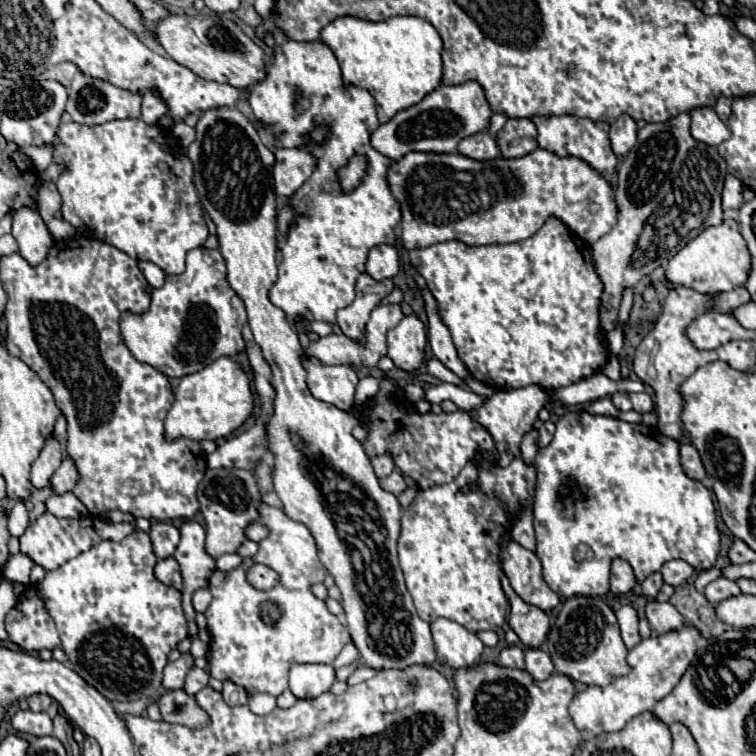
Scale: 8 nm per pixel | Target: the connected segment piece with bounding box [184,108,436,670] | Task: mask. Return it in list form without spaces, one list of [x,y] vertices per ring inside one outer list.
[[[222,108],[222,110],[208,110],[200,116],[198,124],[196,124],[196,140],[186,148],[188,158],[192,160],[192,166],[194,166],[194,176],[192,176],[192,182],[196,186],[196,192],[200,196],[200,202],[204,206],[204,210],[208,212],[208,216],[212,218],[212,222],[216,224],[216,236],[218,236],[218,248],[220,248],[220,254],[226,262],[226,278],[228,278],[228,284],[230,288],[240,296],[240,300],[244,302],[246,306],[246,314],[248,314],[248,326],[254,334],[254,342],[258,344],[258,348],[262,350],[262,356],[264,360],[270,364],[270,370],[272,370],[272,388],[276,392],[274,396],[274,412],[272,412],[272,418],[268,420],[266,424],[266,434],[268,434],[268,450],[274,458],[274,468],[272,468],[272,484],[274,484],[274,492],[276,496],[282,500],[284,504],[284,514],[296,522],[302,522],[310,528],[314,540],[316,540],[316,546],[318,546],[318,558],[320,562],[324,564],[324,568],[332,574],[336,586],[340,588],[342,592],[342,606],[344,606],[344,612],[346,612],[346,620],[348,620],[348,630],[350,630],[350,636],[358,648],[358,652],[362,654],[362,660],[366,666],[370,668],[376,668],[376,670],[384,670],[384,668],[406,668],[406,666],[412,666],[412,664],[424,664],[424,666],[430,666],[434,660],[436,660],[436,652],[434,652],[434,642],[432,642],[432,634],[430,634],[430,624],[424,622],[418,614],[416,614],[416,608],[412,604],[412,596],[408,594],[406,586],[404,586],[404,578],[402,578],[402,570],[398,566],[398,554],[396,554],[396,542],[398,542],[398,534],[400,534],[400,516],[402,516],[402,508],[396,500],[394,494],[386,492],[380,488],[378,484],[378,478],[372,470],[372,464],[362,448],[362,444],[352,436],[352,428],[358,424],[358,420],[354,418],[352,412],[344,412],[328,402],[322,402],[318,398],[314,398],[306,386],[306,370],[302,368],[302,358],[304,358],[304,348],[300,346],[298,342],[298,334],[292,330],[292,326],[288,324],[286,320],[286,314],[274,306],[270,300],[268,300],[268,292],[272,288],[272,284],[276,282],[276,256],[278,256],[278,238],[276,238],[276,192],[274,192],[274,182],[272,182],[272,166],[274,166],[274,154],[272,150],[268,150],[254,124],[236,108]]]

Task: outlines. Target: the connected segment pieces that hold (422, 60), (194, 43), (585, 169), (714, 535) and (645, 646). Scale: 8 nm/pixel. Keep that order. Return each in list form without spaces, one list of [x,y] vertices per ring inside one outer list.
[[[344,16],[320,32],[320,42],[338,58],[342,82],[366,88],[374,96],[380,124],[420,102],[442,82],[442,40],[430,22],[416,16],[392,16],[384,22]]]
[[[172,14],[154,24],[160,46],[178,64],[190,68],[204,80],[230,84],[236,88],[250,88],[264,80],[264,50],[252,38],[248,38],[238,24],[220,16],[180,16]]]
[[[544,148],[522,158],[488,162],[458,152],[412,152],[388,166],[386,182],[400,202],[402,244],[408,250],[448,240],[462,240],[470,246],[518,242],[540,230],[550,216],[560,218],[584,242],[594,244],[618,220],[614,190],[600,172],[582,158],[560,158]]]
[[[586,410],[568,412],[556,422],[556,434],[554,434],[552,442],[546,448],[538,450],[534,462],[538,468],[536,494],[534,494],[534,530],[536,530],[536,540],[538,540],[536,556],[542,562],[544,580],[558,596],[572,598],[572,596],[604,596],[604,594],[608,594],[608,590],[610,590],[610,586],[608,586],[610,562],[614,558],[628,560],[640,582],[644,582],[644,578],[648,578],[652,572],[658,572],[664,562],[670,562],[676,558],[686,560],[698,572],[714,566],[718,552],[720,552],[720,530],[716,524],[716,508],[712,502],[712,494],[702,482],[692,480],[684,474],[682,464],[680,464],[680,454],[678,454],[678,442],[674,438],[660,434],[658,428],[650,428],[644,424],[630,424],[630,422],[610,418],[610,416],[598,416],[598,414],[594,416],[594,414],[588,414]]]
[[[684,624],[684,628],[680,630],[640,640],[640,644],[628,652],[628,664],[632,666],[630,674],[612,680],[608,686],[588,686],[584,692],[578,692],[574,696],[570,704],[570,716],[574,724],[580,730],[588,730],[598,736],[602,732],[618,732],[634,716],[652,710],[654,704],[668,696],[672,688],[680,682],[682,674],[696,654],[698,640],[700,632],[688,624]]]

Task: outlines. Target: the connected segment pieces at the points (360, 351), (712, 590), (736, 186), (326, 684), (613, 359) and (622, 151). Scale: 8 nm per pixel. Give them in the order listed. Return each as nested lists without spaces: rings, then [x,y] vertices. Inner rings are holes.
[[[388,304],[388,306],[376,306],[372,310],[370,320],[366,322],[364,328],[364,338],[362,340],[352,340],[344,334],[328,334],[326,338],[320,338],[318,342],[312,342],[310,348],[306,350],[308,356],[318,358],[324,364],[346,364],[346,366],[362,366],[362,368],[374,368],[378,366],[378,360],[386,354],[386,332],[394,328],[402,320],[402,310],[398,304]]]
[[[718,578],[714,582],[710,582],[704,590],[704,596],[710,600],[710,604],[718,604],[730,596],[738,596],[740,594],[740,588],[734,580],[728,580],[728,578]]]
[[[728,174],[721,194],[722,208],[724,210],[736,210],[736,208],[740,208],[742,202],[744,202],[742,192],[744,192],[742,182],[738,178],[734,178],[732,174]]]
[[[294,664],[290,668],[290,690],[296,698],[316,698],[336,682],[330,664]]]
[[[610,356],[602,372],[612,380],[623,379],[620,373],[620,363],[617,356]]]
[[[622,114],[610,126],[610,142],[616,156],[626,156],[630,152],[630,148],[636,144],[636,132],[638,132],[638,126],[628,114]]]

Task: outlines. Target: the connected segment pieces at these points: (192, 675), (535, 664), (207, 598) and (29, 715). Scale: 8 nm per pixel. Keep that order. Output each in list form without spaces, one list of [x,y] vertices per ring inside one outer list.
[[[192,666],[192,670],[188,670],[186,674],[186,682],[184,682],[184,692],[194,696],[198,690],[202,690],[208,684],[208,674],[202,668]]]
[[[526,648],[524,658],[526,658],[526,670],[532,674],[534,680],[546,680],[554,672],[552,660],[540,648]]]
[[[200,588],[196,590],[194,598],[192,598],[192,606],[196,612],[204,612],[212,602],[212,594],[208,594],[208,588]]]
[[[16,712],[10,720],[10,724],[24,734],[32,736],[50,736],[52,734],[52,720],[46,712]]]

